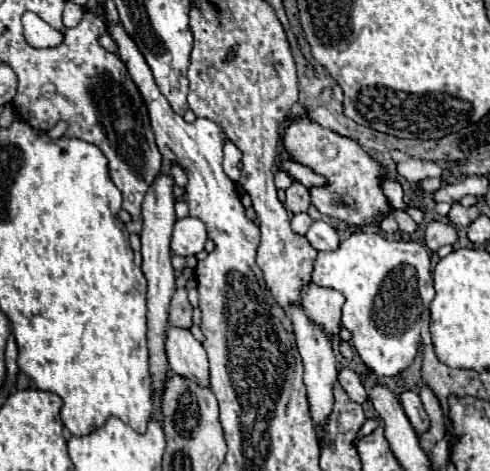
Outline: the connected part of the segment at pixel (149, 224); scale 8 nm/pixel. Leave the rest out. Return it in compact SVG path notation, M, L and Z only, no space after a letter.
M161 171L155 181L149 185L143 199L143 231L141 231L141 255L143 255L143 273L147 277L147 345L149 345L149 367L153 377L153 389L163 389L167 379L167 355L165 355L165 329L167 329L167 307L175 289L175 275L171 267L171 233L175 225L175 195L173 195L173 177L169 171Z

